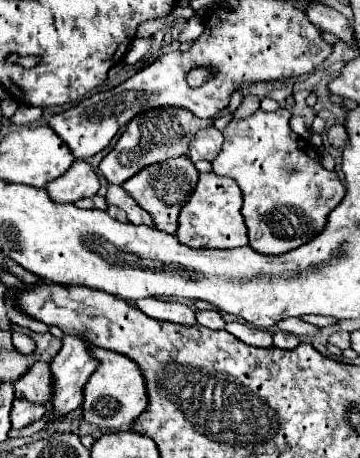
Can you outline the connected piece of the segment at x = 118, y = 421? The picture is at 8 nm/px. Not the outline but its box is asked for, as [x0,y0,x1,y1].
[81,348,149,430]

